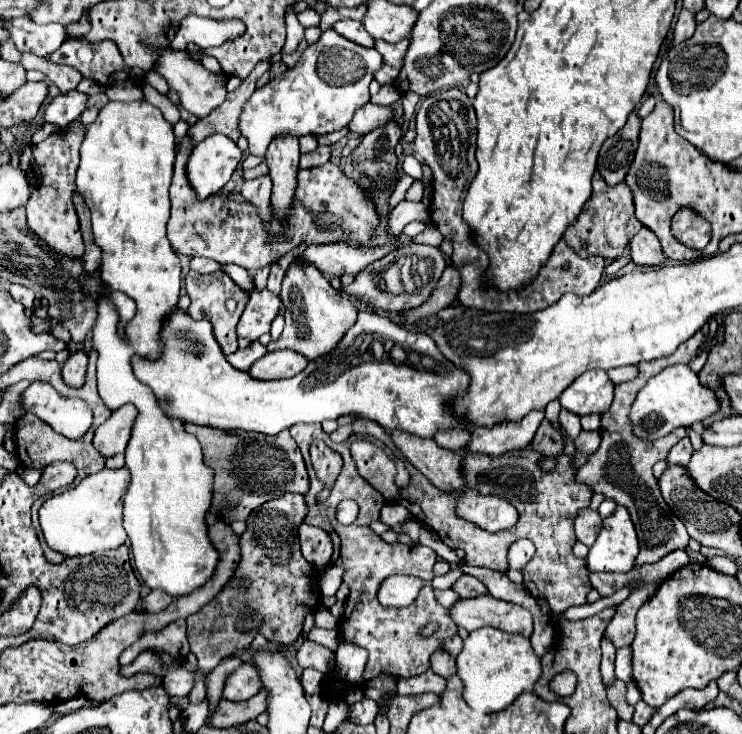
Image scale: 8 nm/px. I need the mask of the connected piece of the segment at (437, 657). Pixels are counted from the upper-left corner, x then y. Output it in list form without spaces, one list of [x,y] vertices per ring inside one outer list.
[[[441,650],[441,652],[435,652],[433,656],[431,656],[431,670],[435,672],[435,674],[439,674],[439,676],[453,676],[455,672],[457,672],[457,668],[455,668],[455,660],[445,652],[445,650]]]

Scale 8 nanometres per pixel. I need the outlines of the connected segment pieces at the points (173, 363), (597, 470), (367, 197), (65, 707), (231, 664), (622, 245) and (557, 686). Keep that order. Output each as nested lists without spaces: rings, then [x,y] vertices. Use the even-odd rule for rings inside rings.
[[[179,308],[171,312],[175,316],[171,316],[171,322],[163,324],[161,330],[163,350],[159,358],[155,360],[147,360],[141,356],[131,358],[135,378],[153,388],[159,406],[171,418],[223,430],[239,428],[247,432],[263,432],[269,436],[275,436],[277,432],[291,428],[293,424],[299,422],[323,422],[327,418],[335,420],[343,414],[357,414],[361,418],[381,424],[383,428],[407,430],[421,438],[433,438],[441,430],[467,426],[467,422],[463,422],[461,416],[453,412],[451,402],[467,392],[471,382],[469,374],[463,372],[463,368],[451,364],[451,360],[447,360],[443,354],[439,354],[439,348],[435,340],[431,340],[431,336],[411,332],[401,324],[389,320],[387,316],[379,316],[377,312],[361,310],[355,326],[343,336],[343,340],[331,354],[311,360],[303,372],[287,380],[257,380],[249,376],[249,372],[231,368],[231,364],[227,364],[223,350],[219,348],[219,342],[215,340],[209,320],[201,322],[201,344],[203,344],[201,352],[181,352],[179,346],[183,340],[181,332],[189,332],[191,318],[183,318],[179,316],[179,312],[181,312]],[[301,382],[313,382],[313,388],[305,390]]]
[[[697,332],[695,336],[691,336],[691,340],[683,342],[671,356],[663,356],[659,360],[639,364],[639,376],[635,380],[615,386],[615,400],[613,400],[611,408],[601,416],[603,442],[601,442],[599,450],[589,458],[589,462],[585,466],[581,466],[575,474],[575,482],[587,484],[593,494],[603,494],[605,498],[611,498],[611,500],[615,500],[617,504],[621,504],[629,510],[631,520],[637,528],[639,546],[641,546],[641,552],[639,552],[637,562],[635,562],[637,566],[657,562],[663,556],[667,556],[669,552],[685,550],[689,546],[691,538],[687,534],[687,528],[679,520],[679,516],[675,516],[675,512],[669,514],[667,502],[663,500],[663,496],[659,492],[659,482],[657,482],[657,478],[653,476],[653,470],[651,470],[655,462],[667,458],[667,452],[669,452],[671,446],[675,446],[681,438],[687,436],[687,430],[679,428],[679,430],[667,434],[665,438],[659,438],[659,440],[653,440],[653,442],[639,440],[631,432],[629,410],[631,410],[631,404],[633,404],[637,392],[647,384],[647,380],[651,376],[655,376],[657,372],[661,372],[667,366],[673,366],[673,364],[679,364],[679,362],[687,364],[691,358],[697,356],[701,346],[703,346],[703,334]]]
[[[187,134],[177,146],[177,162],[171,184],[171,220],[167,228],[167,238],[177,254],[191,258],[205,256],[221,264],[239,264],[249,272],[255,272],[261,266],[273,264],[299,244],[311,246],[353,242],[365,248],[379,226],[381,214],[377,212],[371,194],[353,178],[347,178],[339,166],[327,162],[317,168],[299,170],[299,186],[295,190],[295,204],[291,204],[291,216],[287,216],[287,220],[279,220],[279,216],[275,216],[271,210],[267,228],[257,206],[247,200],[235,200],[223,194],[209,196],[207,200],[199,200],[199,196],[195,196],[195,190],[187,180],[187,160],[191,150],[193,144],[191,136]]]
[[[71,698],[71,700],[65,700],[65,702],[57,702],[55,704],[55,712],[57,714],[67,714],[67,712],[73,712],[73,710],[79,710],[87,704],[85,698]]]
[[[225,658],[219,662],[219,666],[215,670],[211,670],[205,678],[205,686],[207,686],[207,702],[209,702],[209,718],[211,712],[215,712],[215,708],[219,706],[219,702],[223,700],[223,682],[227,680],[227,676],[231,676],[231,670],[241,666],[243,660],[241,658]]]
[[[599,172],[593,176],[593,194],[585,202],[583,212],[579,214],[579,220],[567,228],[563,240],[567,240],[567,246],[575,250],[581,258],[589,256],[603,256],[607,260],[615,260],[623,256],[627,250],[631,238],[641,230],[643,224],[635,218],[635,206],[633,206],[633,196],[631,188],[627,184],[617,184],[617,186],[607,186]]]
[[[559,672],[549,686],[557,696],[571,696],[575,692],[575,672]]]

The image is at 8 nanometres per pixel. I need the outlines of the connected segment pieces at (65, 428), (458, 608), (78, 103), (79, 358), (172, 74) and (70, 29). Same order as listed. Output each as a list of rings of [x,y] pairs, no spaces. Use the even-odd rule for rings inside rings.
[[[31,382],[21,394],[21,408],[37,414],[67,438],[81,438],[93,420],[91,410],[83,400],[65,398],[47,382]]]
[[[491,594],[475,598],[459,598],[449,608],[449,616],[451,620],[455,620],[459,628],[465,628],[469,632],[481,626],[499,628],[503,632],[519,632],[527,638],[533,632],[531,612],[527,612],[517,604],[497,600]]]
[[[71,90],[67,94],[59,94],[47,108],[45,108],[45,120],[59,126],[59,128],[65,128],[67,124],[71,124],[73,120],[77,120],[85,106],[87,106],[87,100],[89,96],[79,92],[79,90]]]
[[[77,350],[63,364],[61,376],[63,376],[63,382],[67,386],[81,388],[85,384],[85,372],[87,372],[87,352],[85,350]]]
[[[167,46],[167,48],[161,48],[157,54],[159,54],[159,58],[155,60],[153,70],[167,80],[169,90],[177,92],[177,96],[181,100],[181,106],[185,110],[193,112],[197,118],[203,118],[213,108],[223,104],[225,94],[227,94],[227,76],[225,74],[209,72],[207,68],[201,66],[201,62],[191,58],[187,50],[173,50],[171,46]]]
[[[83,14],[83,18],[81,18],[79,22],[67,26],[67,36],[69,36],[69,38],[81,38],[81,36],[87,34],[87,30],[89,30],[89,20],[87,20],[87,16]]]

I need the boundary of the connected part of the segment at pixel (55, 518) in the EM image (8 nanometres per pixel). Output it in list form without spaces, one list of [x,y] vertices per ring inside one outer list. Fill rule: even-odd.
[[[103,468],[97,474],[83,478],[75,488],[51,496],[41,506],[41,530],[47,544],[65,556],[85,556],[125,544],[123,528],[123,496],[129,488],[127,468]]]

